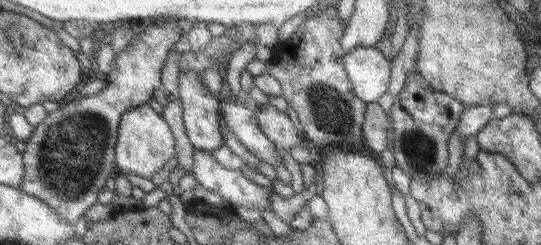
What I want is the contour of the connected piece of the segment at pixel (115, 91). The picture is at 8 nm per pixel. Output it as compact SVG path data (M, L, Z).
M167 18L160 24L148 23L147 26L133 37L131 44L123 50L123 52L119 52L114 56L113 64L111 65L111 70L107 73L104 80L107 84L102 84L100 87L100 91L97 95L91 95L88 97L78 97L76 100L71 101L64 107L59 108L58 111L51 111L48 113L47 118L40 122L34 128L34 132L32 133L31 138L27 140L26 149L23 152L24 156L24 169L25 174L23 176L23 182L21 182L20 188L25 191L25 193L29 193L29 195L33 195L39 197L39 199L43 201L47 201L69 225L75 226L77 224L77 220L81 218L81 216L85 216L85 212L89 210L95 203L97 203L97 196L99 196L99 192L101 189L105 189L105 184L107 184L107 178L115 176L117 171L117 162L116 162L116 146L118 143L118 136L120 132L120 122L121 118L125 115L125 112L129 112L129 110L133 110L135 107L149 104L149 102L153 101L153 92L157 90L157 88L161 88L162 86L162 78L161 78L161 70L163 70L163 66L167 63L167 59L169 58L169 53L176 47L182 47L183 38L185 38L185 31L182 31L181 27L177 23L179 18Z

